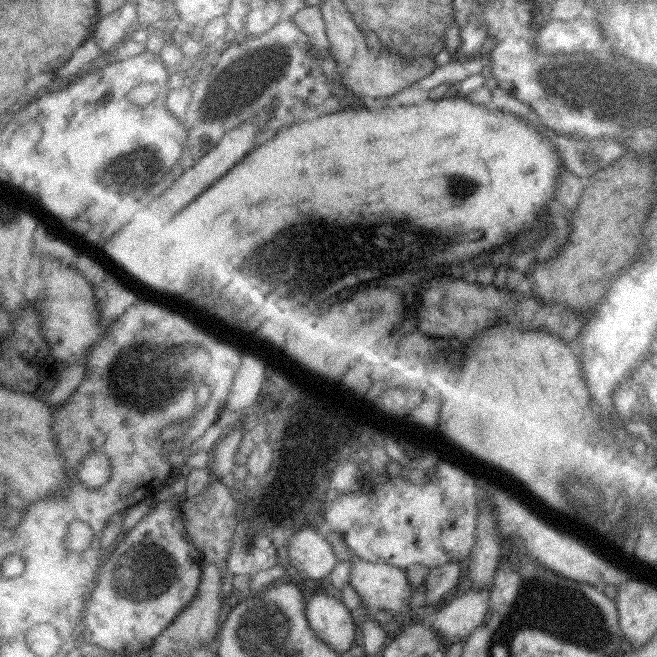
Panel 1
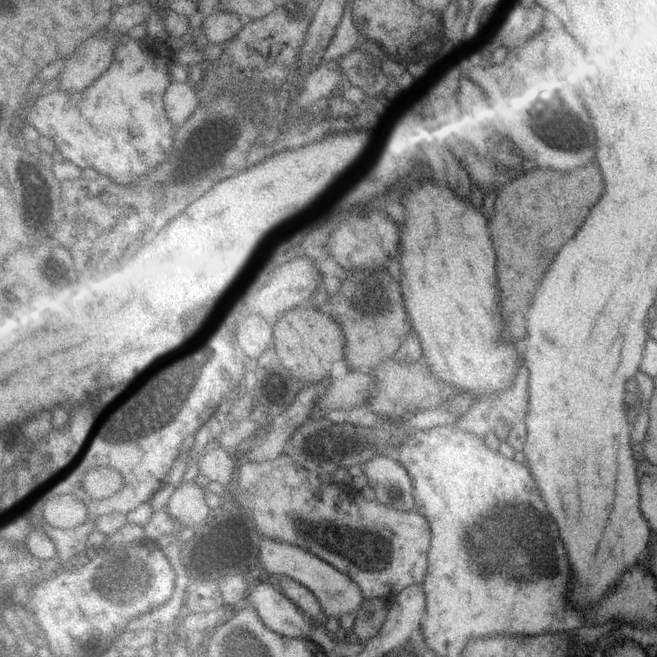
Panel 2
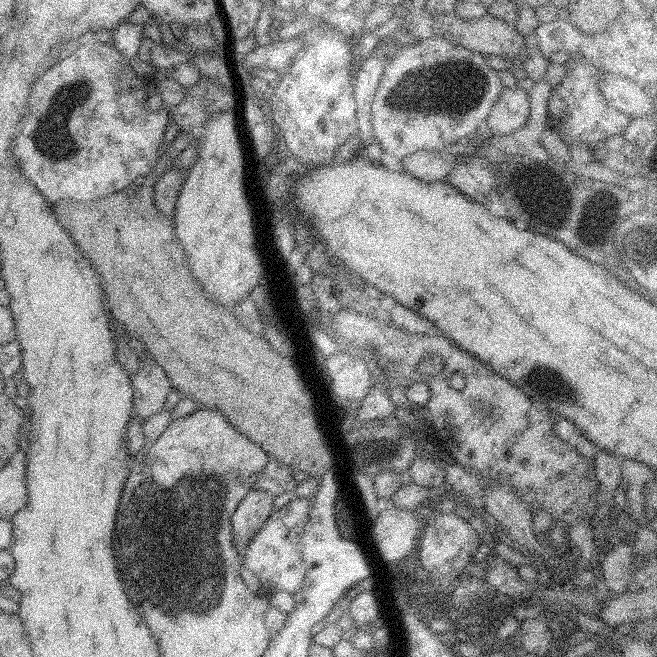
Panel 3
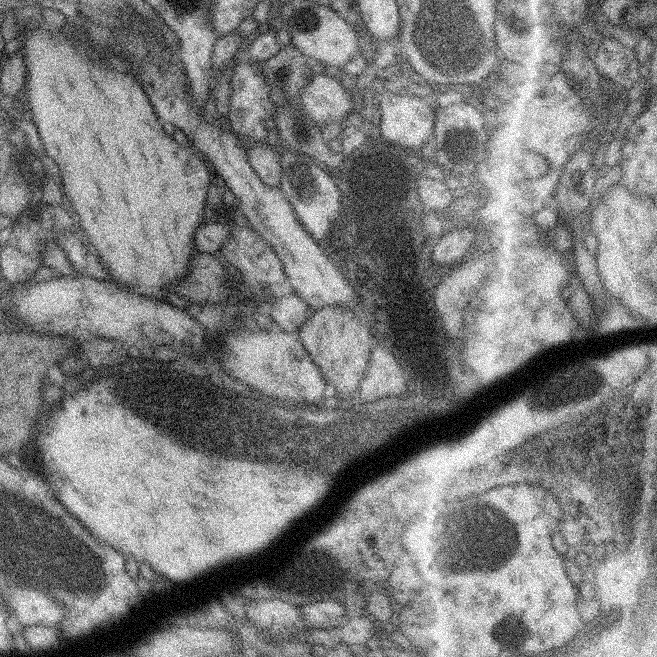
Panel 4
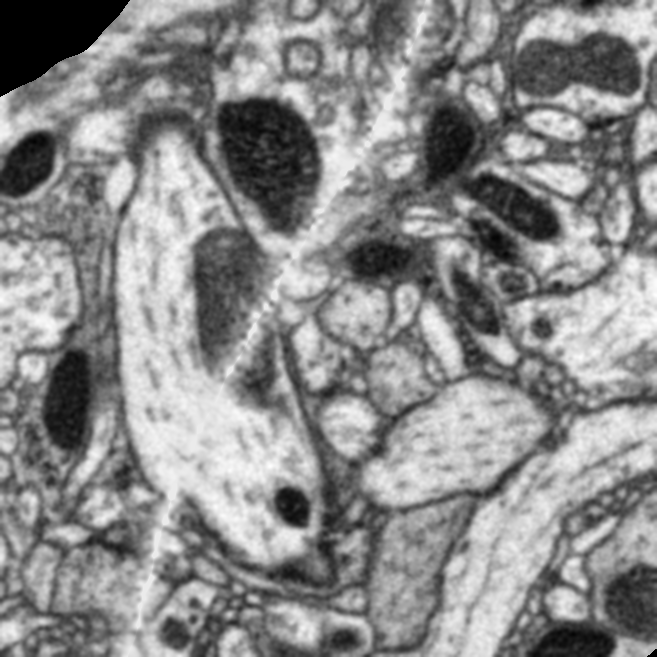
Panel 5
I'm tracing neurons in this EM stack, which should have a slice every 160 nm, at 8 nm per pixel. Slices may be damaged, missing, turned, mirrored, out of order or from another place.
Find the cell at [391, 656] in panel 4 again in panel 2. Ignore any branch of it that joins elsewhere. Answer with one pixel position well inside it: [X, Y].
[239, 2]

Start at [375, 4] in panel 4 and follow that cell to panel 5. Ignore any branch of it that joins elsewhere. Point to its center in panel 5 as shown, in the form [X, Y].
[556, 123]

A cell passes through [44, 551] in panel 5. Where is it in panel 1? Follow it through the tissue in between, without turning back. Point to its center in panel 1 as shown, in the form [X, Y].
[378, 76]

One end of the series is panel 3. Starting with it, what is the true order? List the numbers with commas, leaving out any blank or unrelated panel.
3, 2, 5, 1, 4

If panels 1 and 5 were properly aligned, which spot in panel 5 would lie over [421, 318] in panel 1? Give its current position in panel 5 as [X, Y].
[367, 415]

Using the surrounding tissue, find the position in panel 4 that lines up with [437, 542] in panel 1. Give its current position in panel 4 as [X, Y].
[276, 70]

